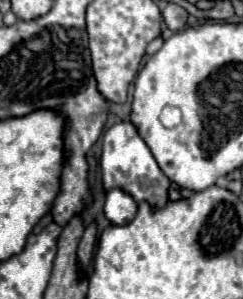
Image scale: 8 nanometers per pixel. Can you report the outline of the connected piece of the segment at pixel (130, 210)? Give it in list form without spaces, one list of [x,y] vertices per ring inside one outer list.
[[[113,189],[107,193],[105,199],[105,217],[113,225],[125,225],[129,223],[137,213],[137,203],[121,189]]]

